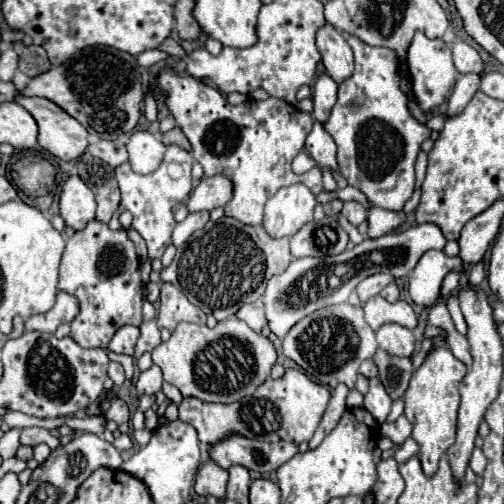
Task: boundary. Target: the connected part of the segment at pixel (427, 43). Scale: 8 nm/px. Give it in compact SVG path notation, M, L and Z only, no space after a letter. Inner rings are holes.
M417 32L417 36L413 38L413 42L409 46L407 70L411 74L411 88L417 98L417 104L425 114L431 114L435 108L439 108L443 104L443 100L447 98L447 94L451 92L451 88L457 80L457 70L453 68L451 50L447 48L447 44L439 38L431 40L431 38L423 36L421 32Z

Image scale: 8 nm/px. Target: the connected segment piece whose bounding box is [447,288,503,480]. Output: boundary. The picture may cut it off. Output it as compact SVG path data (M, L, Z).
M465 288L459 292L459 302L461 302L461 312L467 322L467 340L471 344L471 354L473 354L473 366L469 368L467 376L461 380L461 406L459 406L459 422L457 422L457 440L455 444L447 450L449 464L453 468L453 474L457 480L463 480L465 468L469 466L473 442L477 438L479 422L483 420L483 414L487 406L497 398L499 394L499 384L503 376L503 340L497 330L497 322L493 318L493 306L489 302L489 296L485 290L475 290L475 288Z

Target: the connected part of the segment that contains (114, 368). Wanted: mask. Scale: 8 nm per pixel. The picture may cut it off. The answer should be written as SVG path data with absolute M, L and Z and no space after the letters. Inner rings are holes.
M119 362L109 364L109 378L115 382L115 386L121 386L125 382L125 372L123 372L123 366Z

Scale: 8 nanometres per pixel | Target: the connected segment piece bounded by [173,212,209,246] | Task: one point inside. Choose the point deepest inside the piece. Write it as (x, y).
(193, 222)

